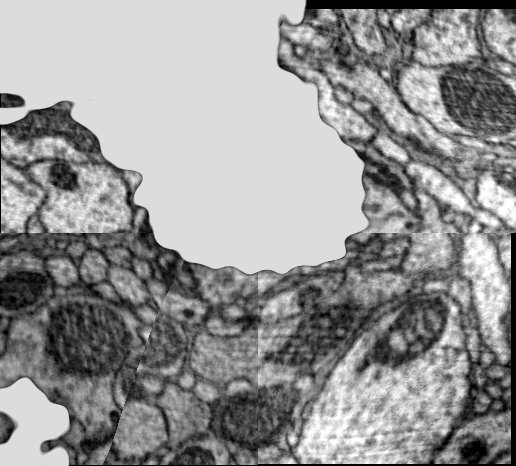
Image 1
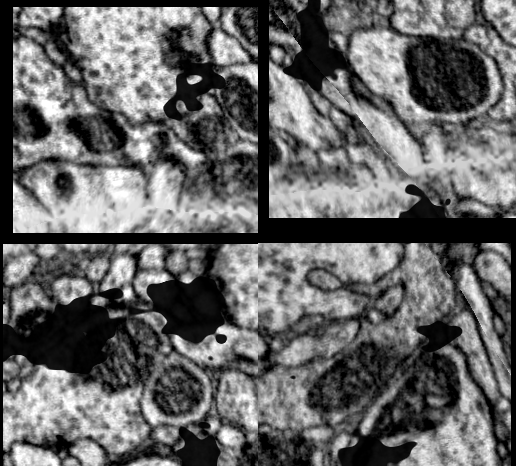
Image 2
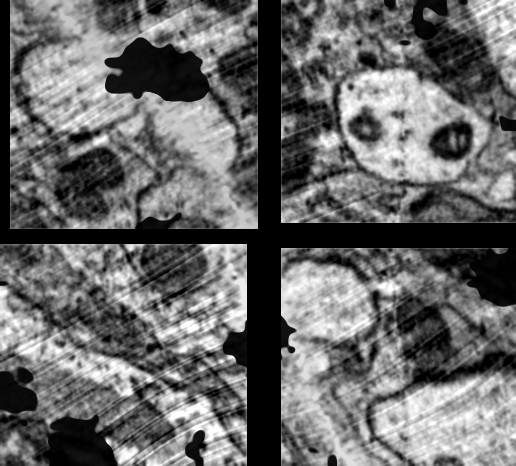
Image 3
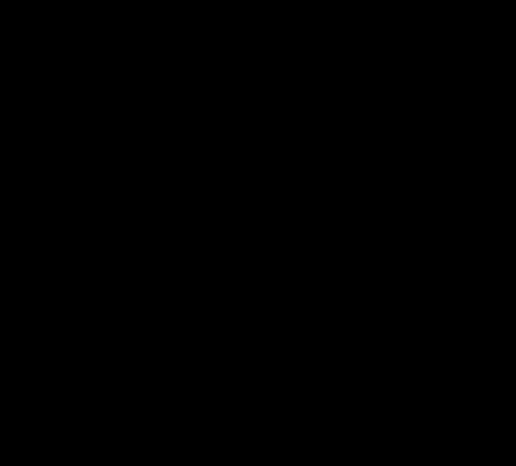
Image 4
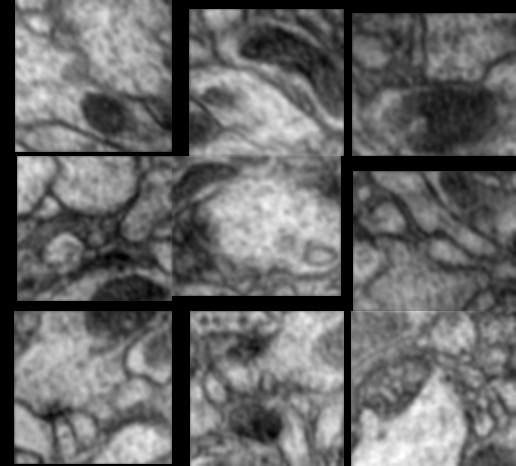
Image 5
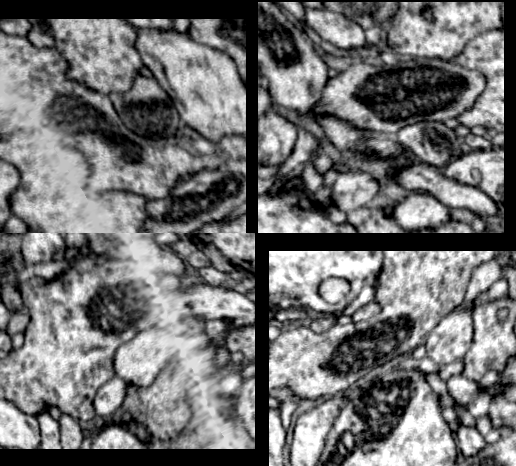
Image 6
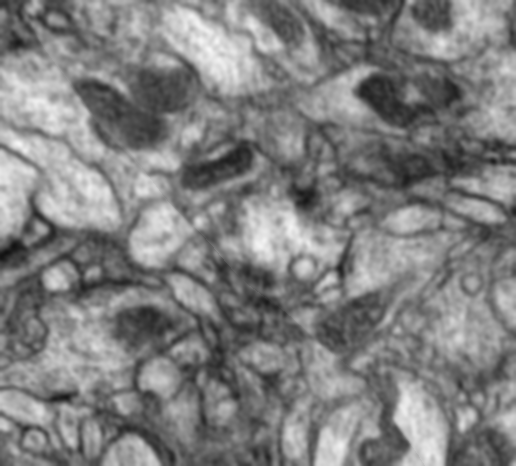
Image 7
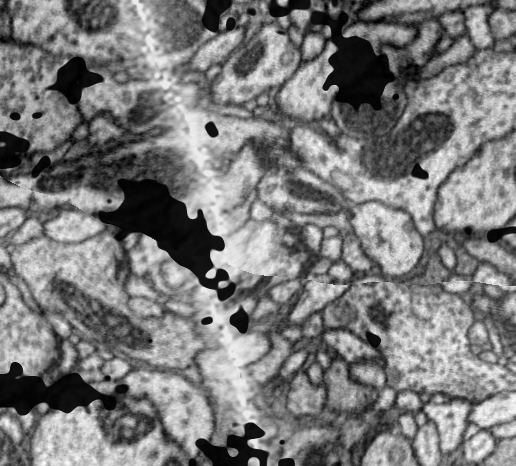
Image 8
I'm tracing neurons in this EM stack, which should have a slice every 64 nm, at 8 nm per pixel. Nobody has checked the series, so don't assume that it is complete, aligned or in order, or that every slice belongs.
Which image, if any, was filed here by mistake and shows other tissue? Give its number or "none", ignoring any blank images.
3

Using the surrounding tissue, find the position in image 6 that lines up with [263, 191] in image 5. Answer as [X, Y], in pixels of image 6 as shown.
[239, 221]

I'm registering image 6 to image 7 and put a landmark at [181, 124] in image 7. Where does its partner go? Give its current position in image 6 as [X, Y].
[164, 153]

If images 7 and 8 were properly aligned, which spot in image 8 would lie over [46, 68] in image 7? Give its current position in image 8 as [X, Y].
[496, 72]

